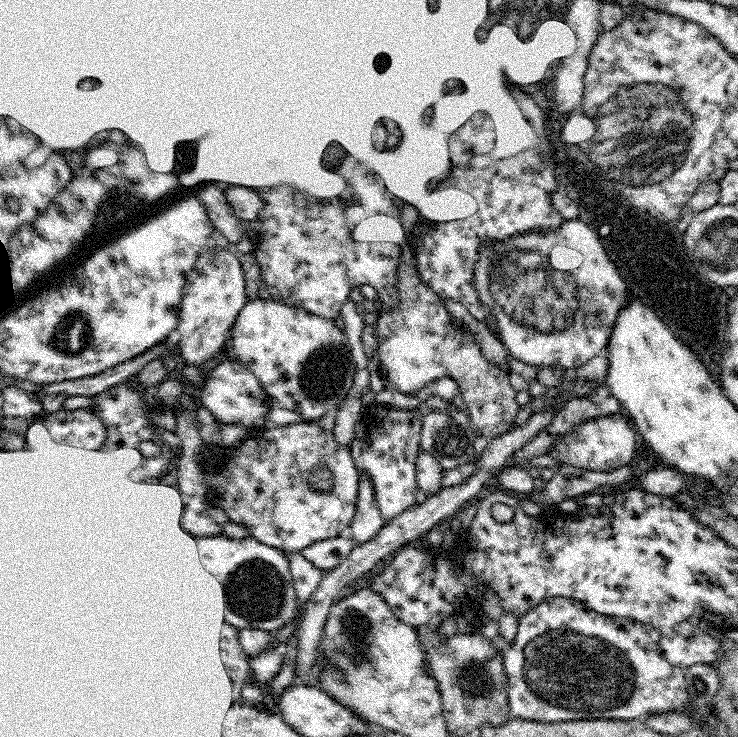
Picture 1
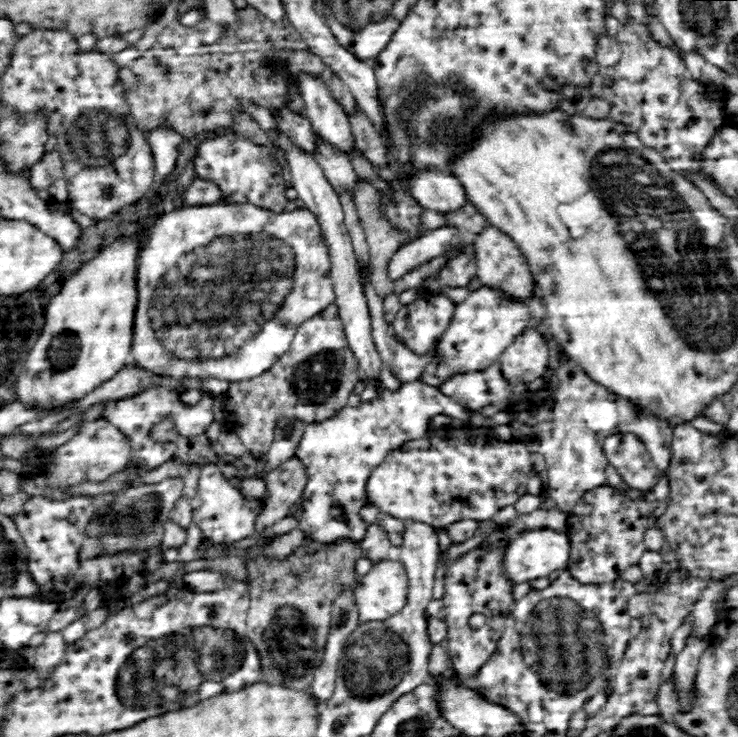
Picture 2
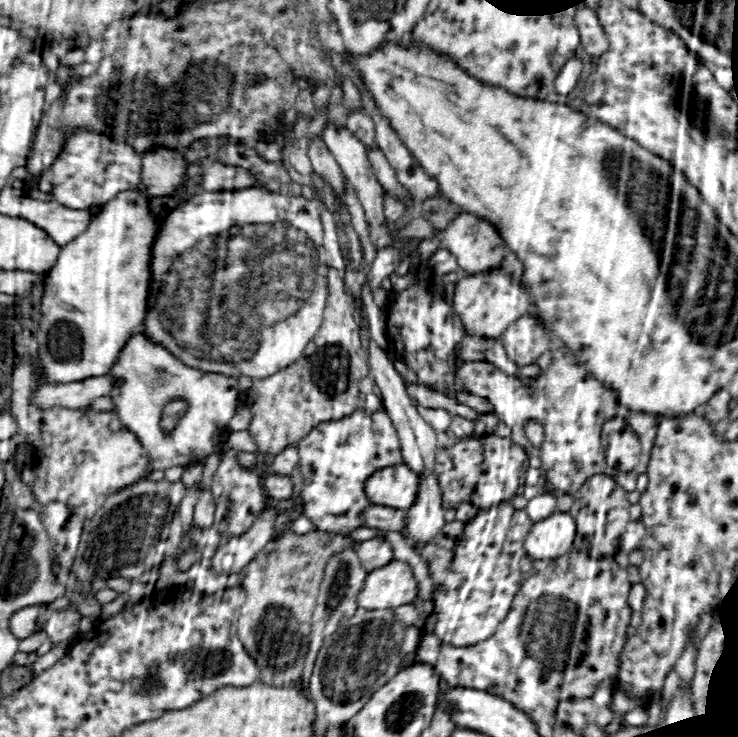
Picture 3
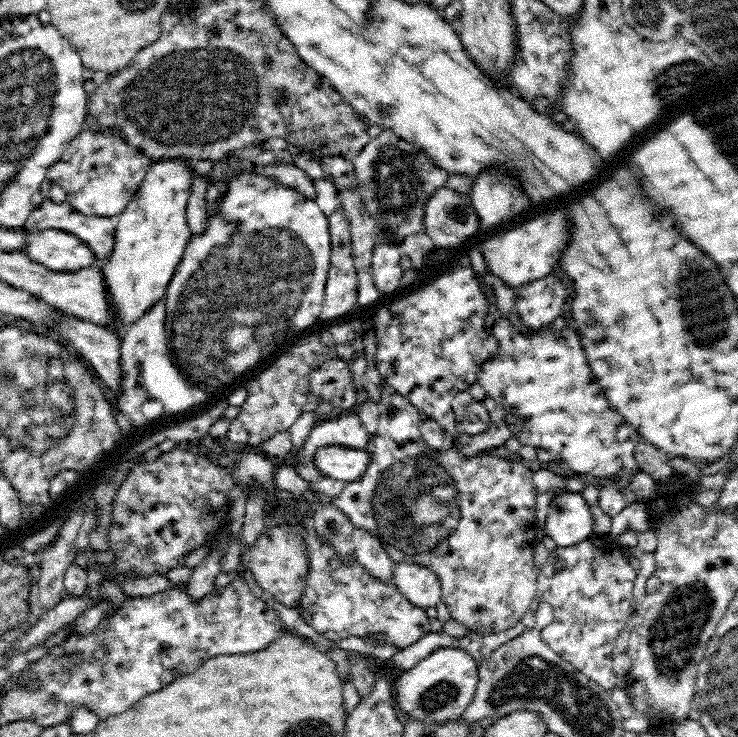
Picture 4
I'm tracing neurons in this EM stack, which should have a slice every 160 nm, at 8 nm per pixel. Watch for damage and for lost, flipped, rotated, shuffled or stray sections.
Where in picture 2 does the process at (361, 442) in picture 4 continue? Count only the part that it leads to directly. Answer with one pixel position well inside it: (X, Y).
(338, 454)

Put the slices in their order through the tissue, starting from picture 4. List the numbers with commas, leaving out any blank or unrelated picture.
4, 3, 2, 1

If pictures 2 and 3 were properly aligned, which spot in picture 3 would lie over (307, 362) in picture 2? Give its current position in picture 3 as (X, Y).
(322, 360)

